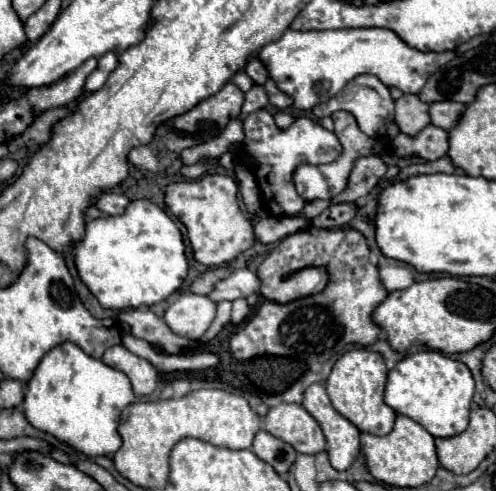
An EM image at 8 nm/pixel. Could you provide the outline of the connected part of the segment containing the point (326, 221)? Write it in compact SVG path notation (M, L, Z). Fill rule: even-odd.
M340 203L340 205L330 205L320 217L312 219L310 223L316 227L324 227L324 229L338 229L344 227L346 223L352 221L352 217L356 215L356 203Z

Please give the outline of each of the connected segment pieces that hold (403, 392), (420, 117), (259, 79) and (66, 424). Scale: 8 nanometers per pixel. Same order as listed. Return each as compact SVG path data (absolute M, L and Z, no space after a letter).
M418 351L404 357L390 373L384 401L396 413L420 423L434 437L452 437L468 427L470 403L474 395L474 379L470 369L440 351Z
M402 95L396 101L396 123L402 133L416 137L424 127L430 125L428 105L416 95Z
M252 57L252 59L248 61L246 73L248 73L248 75L254 79L254 83L258 83L258 85L264 85L264 81L268 79L268 69L266 69L266 65L264 65L260 59L256 59L256 57Z
M62 343L48 351L26 385L24 415L40 431L54 435L88 457L114 455L122 447L118 433L120 413L136 401L130 379L100 359L86 355L74 343Z

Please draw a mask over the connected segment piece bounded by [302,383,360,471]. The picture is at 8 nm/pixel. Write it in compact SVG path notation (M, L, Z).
M314 383L304 391L302 407L320 423L332 467L348 469L360 451L360 431L332 407L322 383Z

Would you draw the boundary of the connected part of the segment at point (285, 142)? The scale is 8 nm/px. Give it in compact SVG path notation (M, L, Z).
M260 109L256 113L250 113L248 119L244 121L244 141L242 141L242 151L246 155L256 157L256 179L260 185L260 191L264 195L264 205L270 213L276 215L296 215L304 207L304 199L296 193L294 187L294 171L304 165L326 165L334 163L340 153L340 141L336 135L328 129L324 129L318 121L312 121L308 117L298 117L286 131L280 131L272 119L272 115L266 109Z

